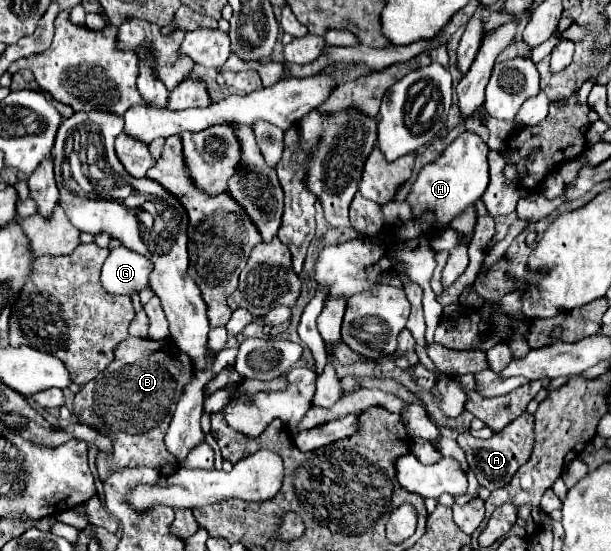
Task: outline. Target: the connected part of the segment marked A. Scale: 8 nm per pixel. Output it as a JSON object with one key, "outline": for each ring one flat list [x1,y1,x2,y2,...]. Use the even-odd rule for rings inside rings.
{"outline":[[523,412,519,418,515,418,511,424,507,424,507,428,503,428,501,432,495,432,489,440,475,438,469,432,461,432,457,436,457,442,465,450,467,462,475,470,479,484,489,488,489,490,501,488,503,484,507,484,511,480,511,476,517,472,517,468,527,462,527,458,531,454,531,448,533,448,533,416,529,412]]}

